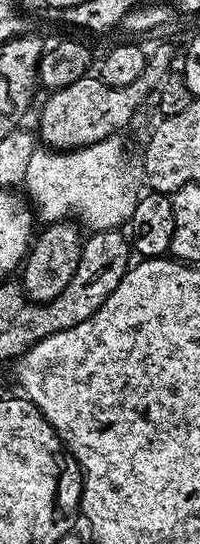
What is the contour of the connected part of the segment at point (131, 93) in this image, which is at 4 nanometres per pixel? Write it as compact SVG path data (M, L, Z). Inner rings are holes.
M160 47L148 55L146 69L142 69L138 81L130 81L128 87L111 87L95 74L89 73L78 81L51 92L47 96L48 100L40 107L39 142L48 149L73 151L76 147L85 147L103 139L119 136L120 130L131 121L136 109L147 97L149 100L153 92L159 88L161 81L170 73L171 67L168 66L171 63L171 49Z

